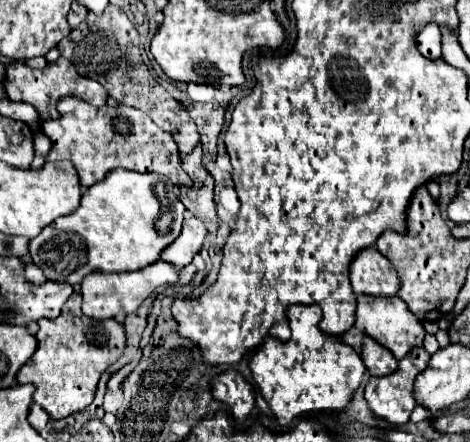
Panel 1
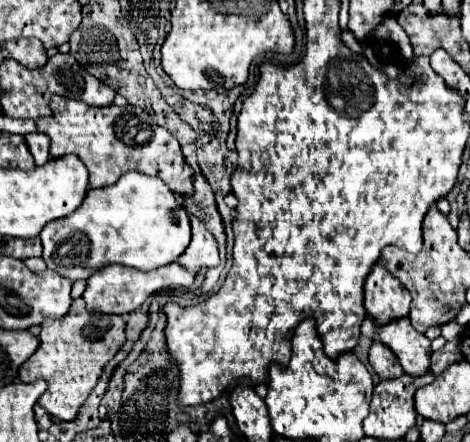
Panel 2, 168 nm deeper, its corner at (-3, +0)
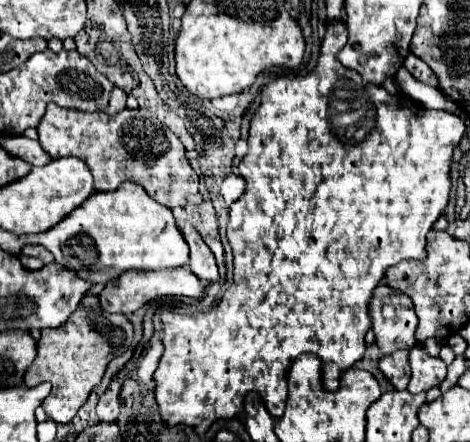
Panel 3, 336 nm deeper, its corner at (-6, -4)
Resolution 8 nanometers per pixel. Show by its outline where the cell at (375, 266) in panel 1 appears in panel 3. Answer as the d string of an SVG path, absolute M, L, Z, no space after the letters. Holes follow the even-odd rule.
M380 282L374 288L368 314L382 354L406 350L416 342L414 330L418 318L410 298L400 290L390 290L386 282Z

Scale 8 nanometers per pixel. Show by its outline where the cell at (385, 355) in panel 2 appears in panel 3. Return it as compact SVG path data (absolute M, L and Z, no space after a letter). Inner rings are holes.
M398 350L398 354L382 356L378 360L378 368L396 390L406 390L408 380L410 380L410 366L408 366L406 350Z

